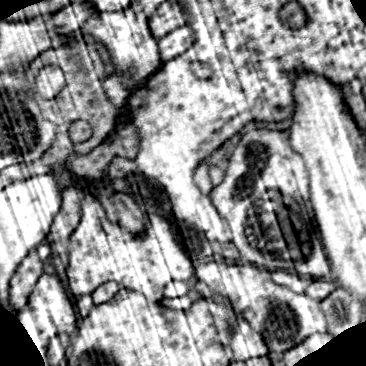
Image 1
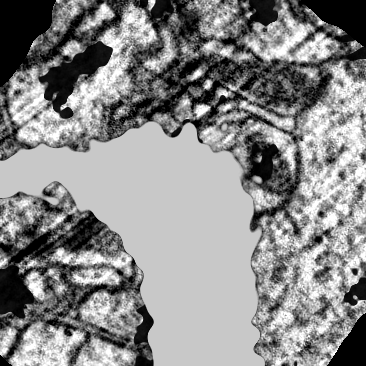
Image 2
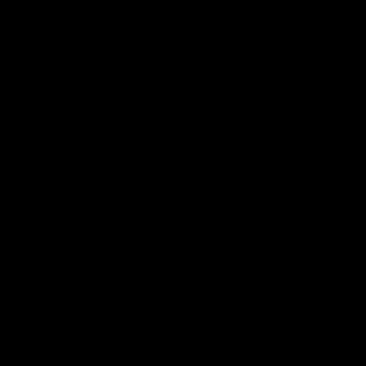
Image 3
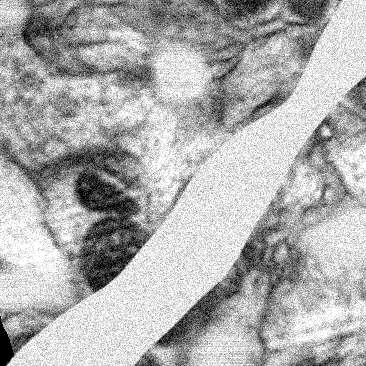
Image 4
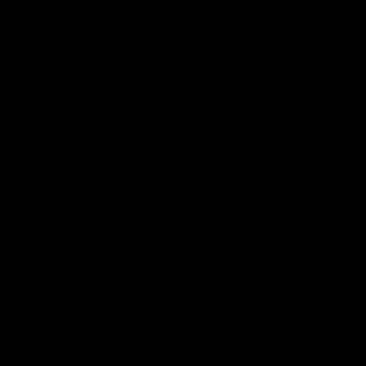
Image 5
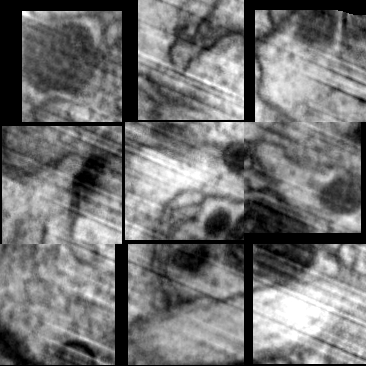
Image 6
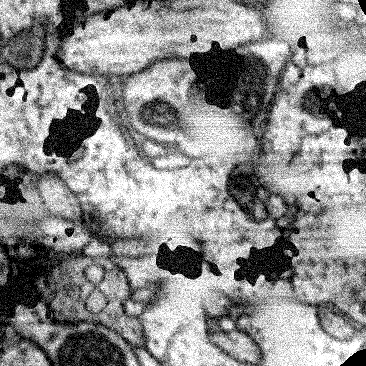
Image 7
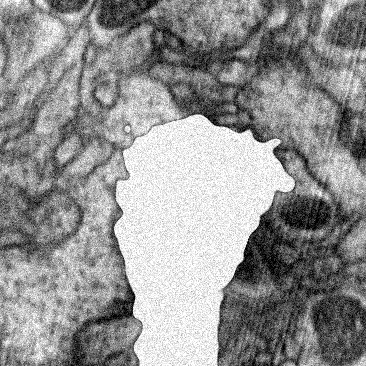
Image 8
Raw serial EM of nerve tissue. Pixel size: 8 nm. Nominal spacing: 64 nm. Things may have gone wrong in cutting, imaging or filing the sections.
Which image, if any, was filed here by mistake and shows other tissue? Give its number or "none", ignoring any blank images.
2

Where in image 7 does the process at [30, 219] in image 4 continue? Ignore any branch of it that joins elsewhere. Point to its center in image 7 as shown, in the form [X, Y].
[119, 40]

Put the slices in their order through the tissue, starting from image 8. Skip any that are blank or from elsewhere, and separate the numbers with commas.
8, 4, 7, 6, 1

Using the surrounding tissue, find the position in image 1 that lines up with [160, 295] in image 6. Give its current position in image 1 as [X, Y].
[270, 106]

